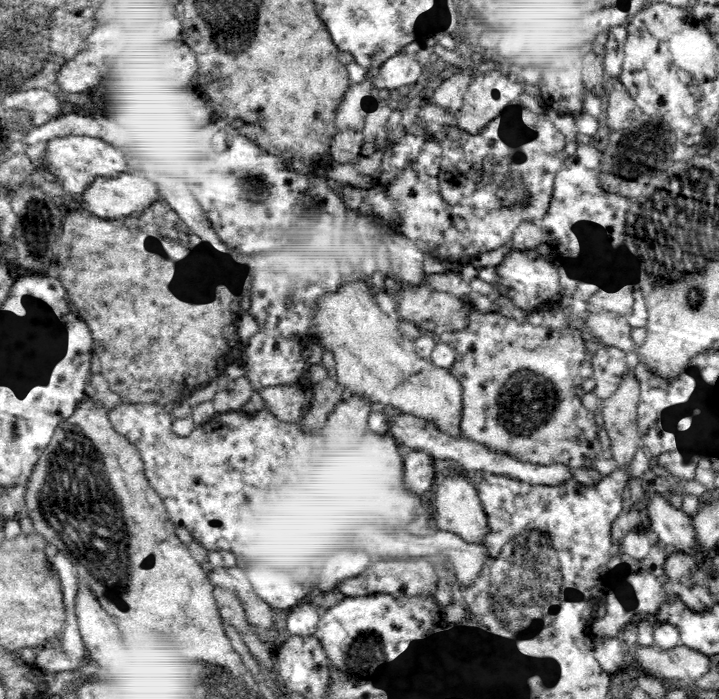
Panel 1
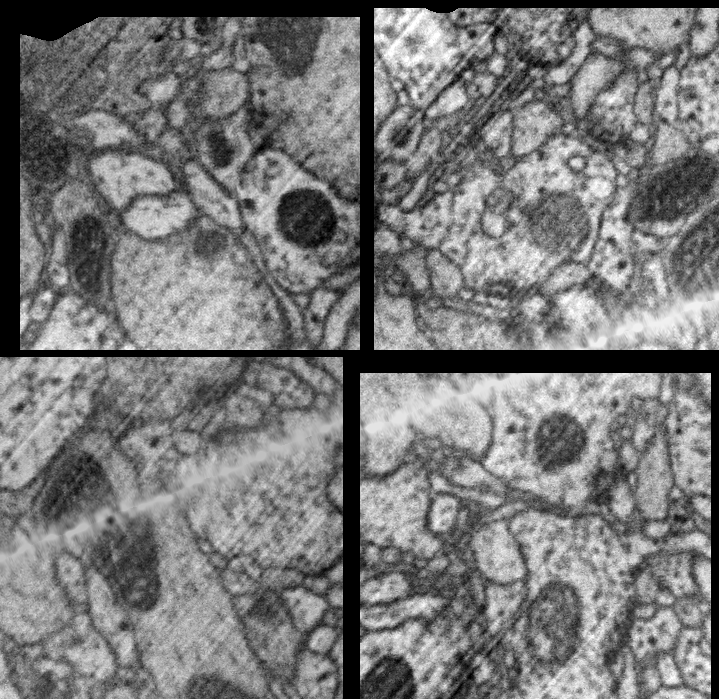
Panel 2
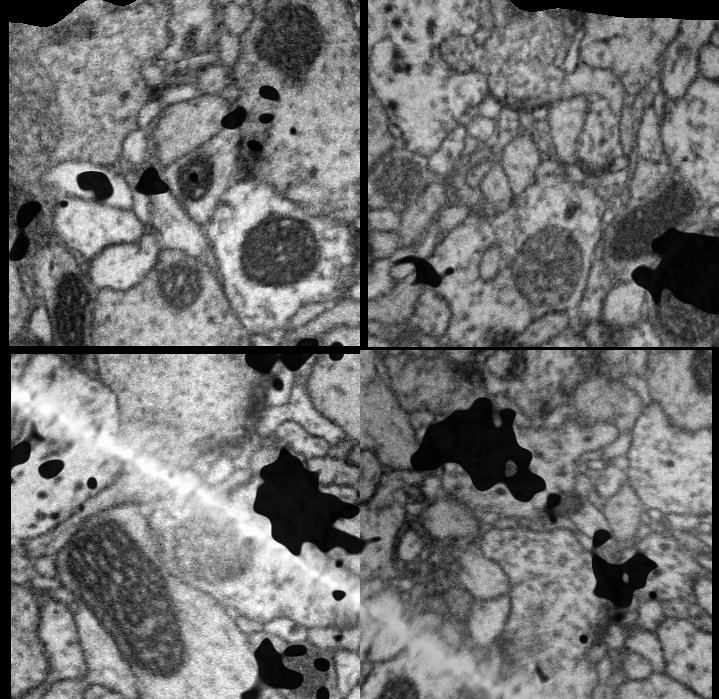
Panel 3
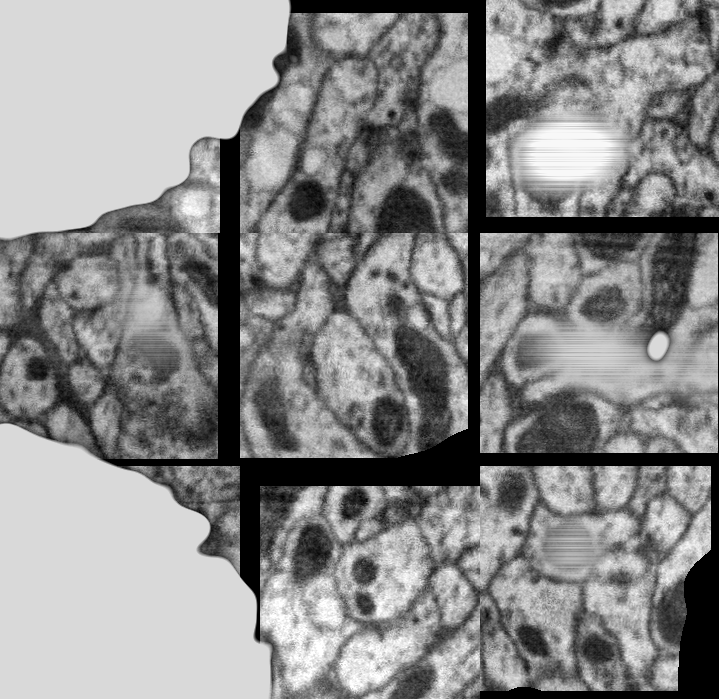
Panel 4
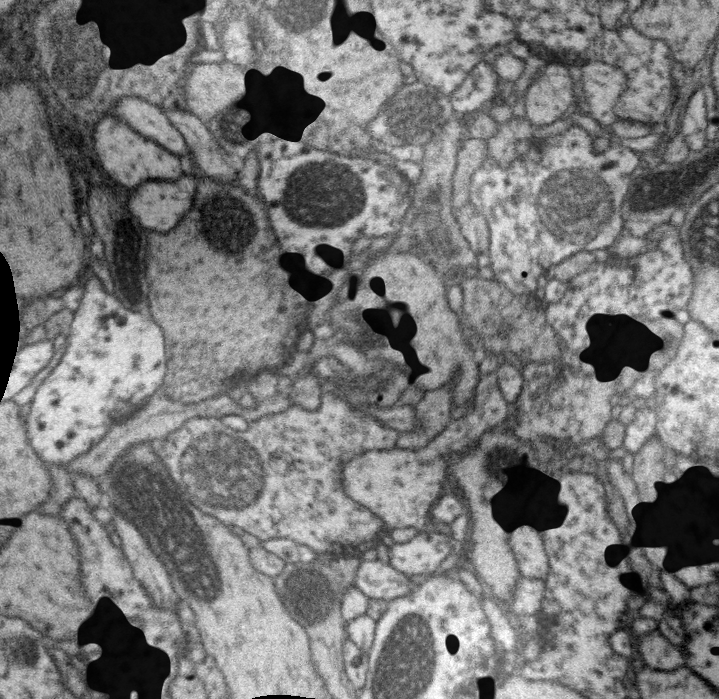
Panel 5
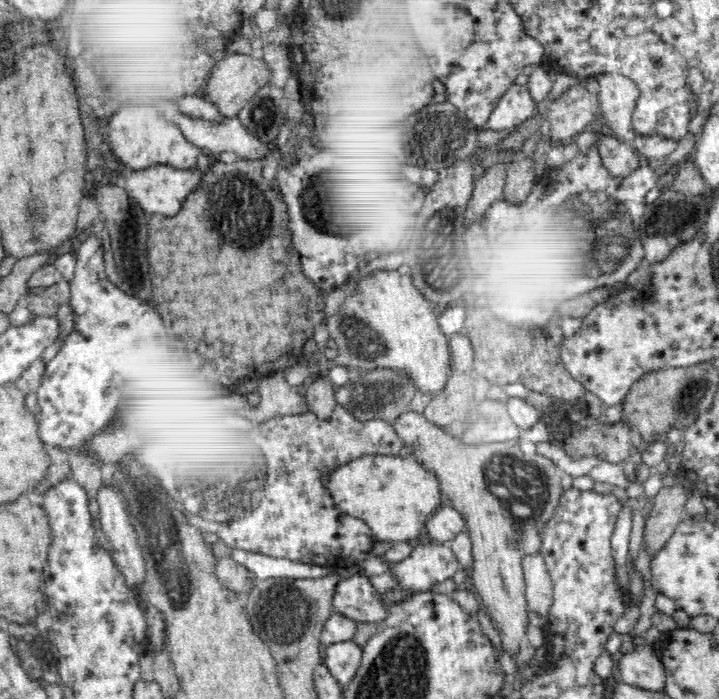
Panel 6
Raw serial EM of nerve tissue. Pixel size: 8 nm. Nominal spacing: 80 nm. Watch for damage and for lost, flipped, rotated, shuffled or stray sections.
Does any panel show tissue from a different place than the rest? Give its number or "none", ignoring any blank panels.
4

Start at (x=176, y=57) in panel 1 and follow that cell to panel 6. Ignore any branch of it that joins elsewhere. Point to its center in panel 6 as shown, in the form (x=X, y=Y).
(x=235, y=80)

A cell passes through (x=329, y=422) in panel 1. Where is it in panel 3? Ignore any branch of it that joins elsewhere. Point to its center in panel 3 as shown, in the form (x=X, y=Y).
(x=362, y=474)

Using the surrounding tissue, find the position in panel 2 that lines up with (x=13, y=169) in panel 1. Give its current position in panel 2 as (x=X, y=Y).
(x=66, y=186)

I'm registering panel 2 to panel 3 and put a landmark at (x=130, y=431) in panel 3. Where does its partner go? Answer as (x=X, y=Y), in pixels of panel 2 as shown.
(x=120, y=375)

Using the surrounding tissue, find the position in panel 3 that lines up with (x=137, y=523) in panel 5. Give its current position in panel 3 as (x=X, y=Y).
(x=95, y=593)

